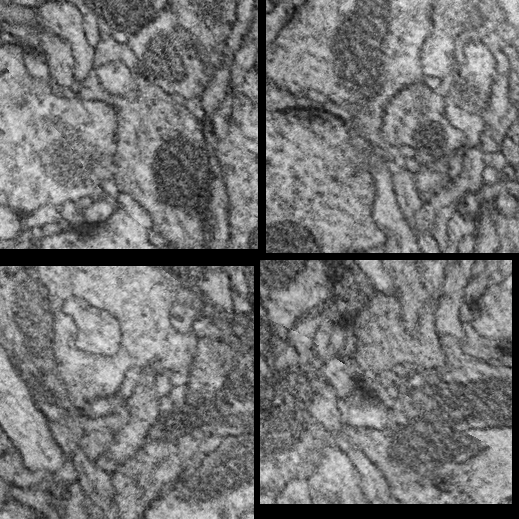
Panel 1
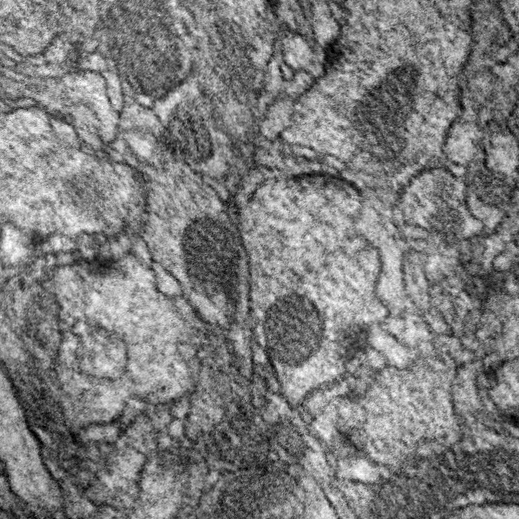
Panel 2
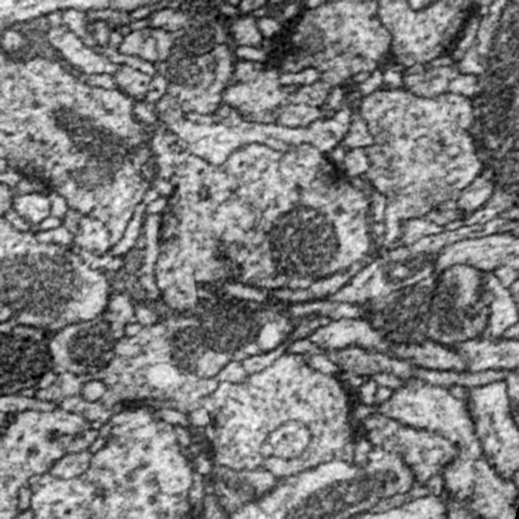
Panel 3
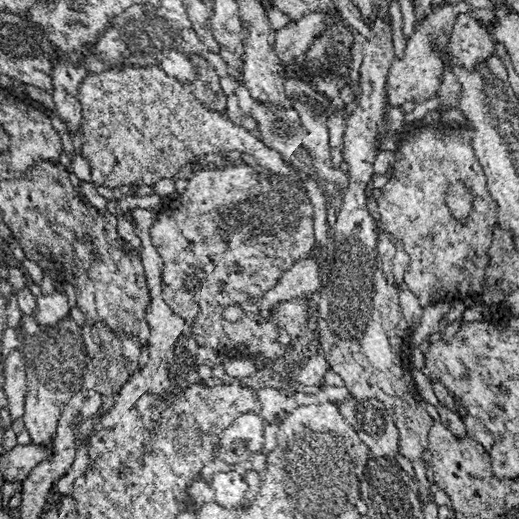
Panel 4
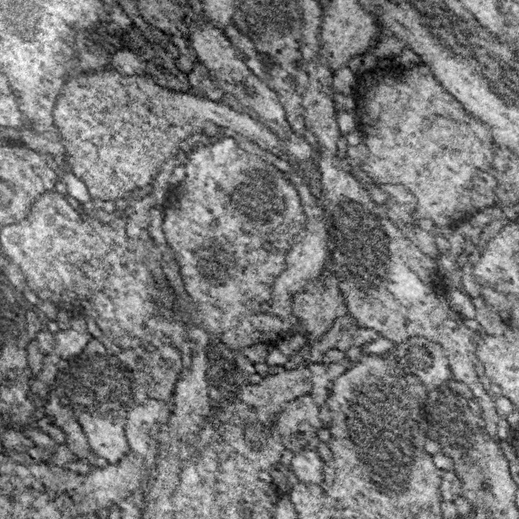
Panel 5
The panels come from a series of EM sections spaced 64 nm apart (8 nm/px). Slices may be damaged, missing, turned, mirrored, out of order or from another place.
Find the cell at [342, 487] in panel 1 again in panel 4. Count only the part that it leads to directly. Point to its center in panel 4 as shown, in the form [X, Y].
[261, 70]

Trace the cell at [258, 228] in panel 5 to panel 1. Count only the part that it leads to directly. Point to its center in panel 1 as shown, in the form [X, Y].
[304, 196]

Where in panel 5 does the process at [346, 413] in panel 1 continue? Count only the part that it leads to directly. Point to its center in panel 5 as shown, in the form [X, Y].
[123, 62]

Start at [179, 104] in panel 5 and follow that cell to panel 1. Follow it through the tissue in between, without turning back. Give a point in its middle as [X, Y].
[376, 341]

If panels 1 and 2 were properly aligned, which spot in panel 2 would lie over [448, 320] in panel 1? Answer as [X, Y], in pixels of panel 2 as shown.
[465, 388]

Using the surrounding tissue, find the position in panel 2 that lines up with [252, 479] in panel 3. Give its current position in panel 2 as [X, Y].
[49, 318]

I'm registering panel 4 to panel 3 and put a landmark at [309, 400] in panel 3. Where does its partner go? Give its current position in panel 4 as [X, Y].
[420, 178]

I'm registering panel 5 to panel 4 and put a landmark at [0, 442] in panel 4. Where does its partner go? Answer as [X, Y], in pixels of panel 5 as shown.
[78, 471]

